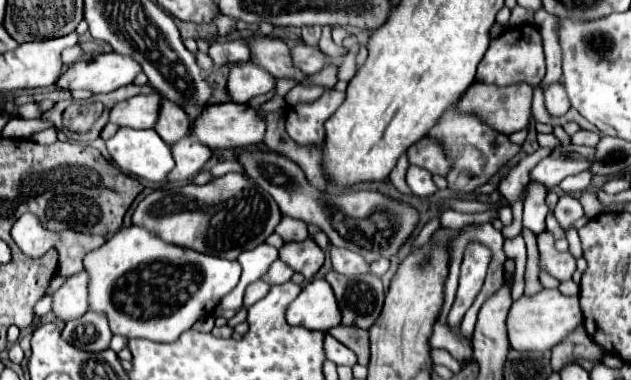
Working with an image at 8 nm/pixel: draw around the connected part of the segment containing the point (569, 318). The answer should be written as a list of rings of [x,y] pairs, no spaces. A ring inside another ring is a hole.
[[[543,289],[533,297],[521,297],[511,305],[507,317],[509,343],[517,351],[551,351],[557,343],[565,341],[571,331],[583,323],[579,297],[567,297],[559,289]]]

